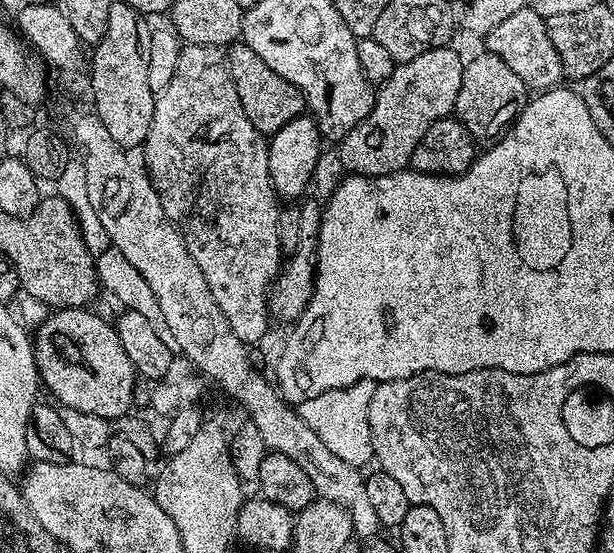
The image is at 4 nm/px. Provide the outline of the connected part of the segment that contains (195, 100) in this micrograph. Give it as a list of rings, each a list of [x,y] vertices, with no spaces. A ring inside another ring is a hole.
[[[183,44],[180,59],[176,59],[176,72],[173,73],[172,80],[168,83],[168,87],[164,87],[164,91],[157,94],[154,99],[152,127],[148,131],[148,139],[144,146],[144,152],[146,152],[144,168],[147,175],[150,176],[150,182],[154,184],[154,190],[160,195],[164,215],[168,215],[168,219],[182,234],[184,243],[188,247],[188,255],[192,255],[192,259],[196,259],[196,267],[200,267],[200,271],[204,271],[204,279],[208,279],[208,291],[212,291],[212,299],[216,299],[216,303],[220,303],[220,311],[224,311],[224,319],[228,319],[228,323],[232,323],[232,331],[236,331],[239,339],[247,343],[258,341],[262,336],[265,338],[272,325],[270,291],[284,260],[277,235],[280,198],[274,192],[272,175],[268,171],[267,144],[268,141],[264,134],[256,131],[256,127],[252,127],[252,119],[248,119],[248,115],[244,115],[244,107],[240,103],[240,95],[236,95],[236,83],[230,74],[225,52],[216,45]]]

